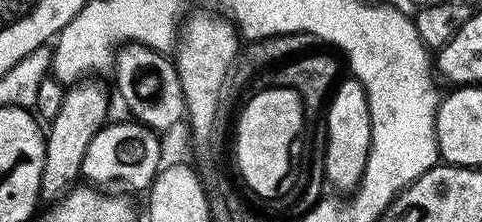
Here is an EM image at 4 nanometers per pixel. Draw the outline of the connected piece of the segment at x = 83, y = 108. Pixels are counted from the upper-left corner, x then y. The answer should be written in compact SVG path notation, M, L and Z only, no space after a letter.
M83 79L70 86L61 107L61 115L57 115L57 119L50 122L46 130L46 163L40 197L42 202L54 203L62 200L78 182L76 180L80 180L89 143L93 143L93 139L97 139L99 132L109 124L107 116L111 113L111 97L107 94L106 87L97 80L99 79Z

